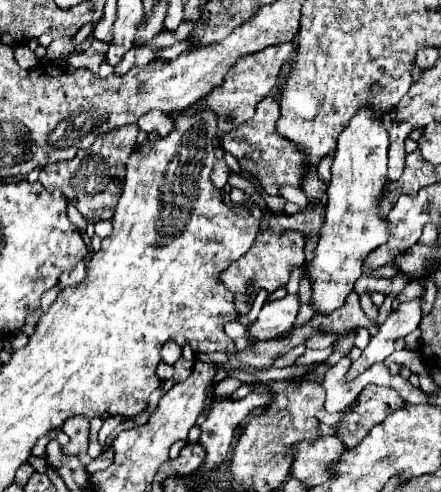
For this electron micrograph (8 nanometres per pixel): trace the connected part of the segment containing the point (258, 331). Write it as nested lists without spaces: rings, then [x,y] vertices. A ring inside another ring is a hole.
[[[298,293],[286,295],[280,301],[268,301],[262,307],[258,319],[250,327],[244,327],[238,321],[226,323],[226,335],[230,335],[230,339],[238,337],[254,337],[258,341],[276,339],[294,327],[298,311],[300,311]]]

